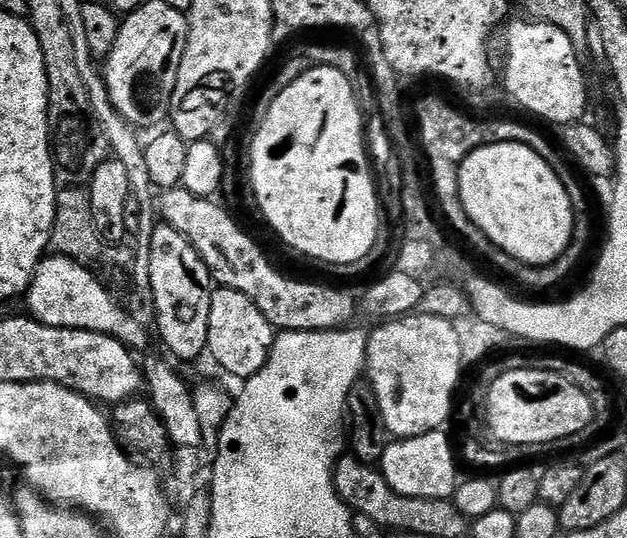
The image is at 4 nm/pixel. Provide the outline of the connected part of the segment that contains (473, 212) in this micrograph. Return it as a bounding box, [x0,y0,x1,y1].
[459,142,575,266]

